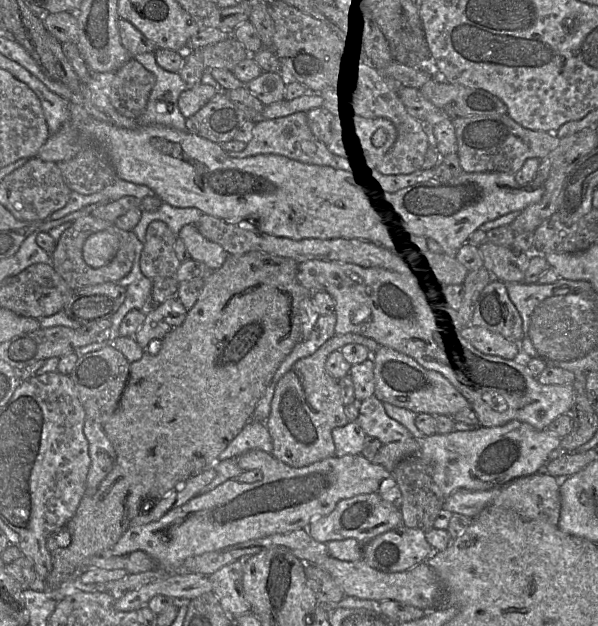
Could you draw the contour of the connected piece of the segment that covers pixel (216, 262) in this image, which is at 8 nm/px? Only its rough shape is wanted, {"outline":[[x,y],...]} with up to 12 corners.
{"outline":[[194,225],[177,237],[191,258],[209,271],[229,257],[221,246],[204,238]]}

